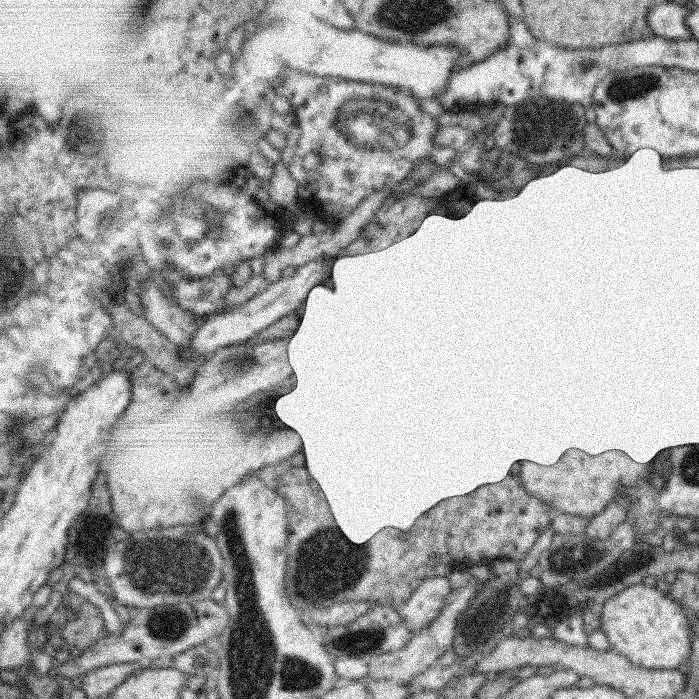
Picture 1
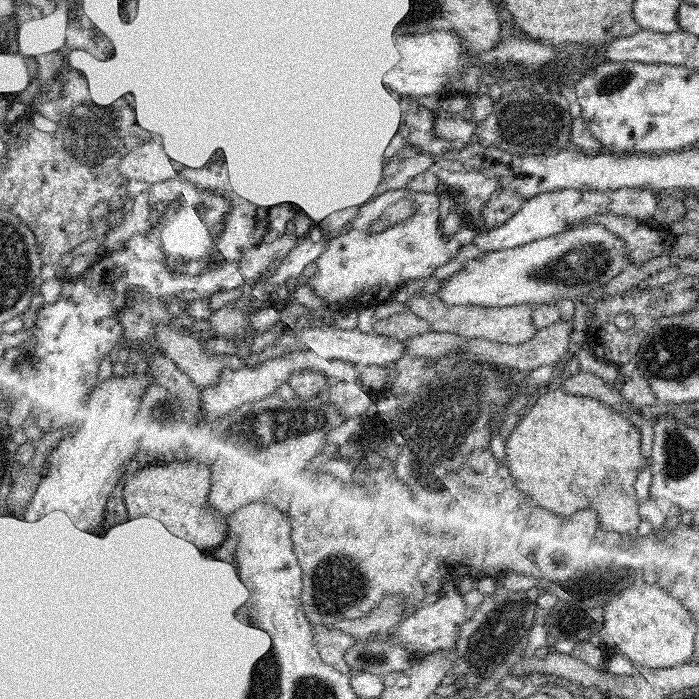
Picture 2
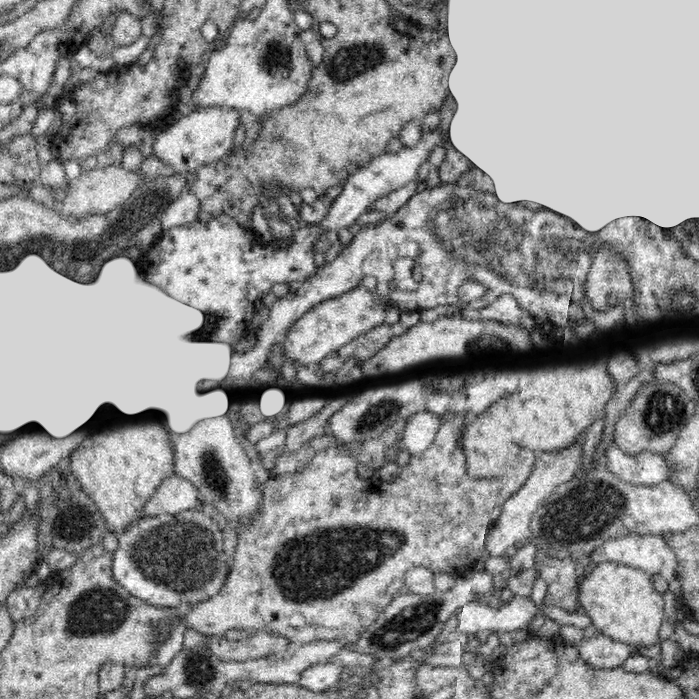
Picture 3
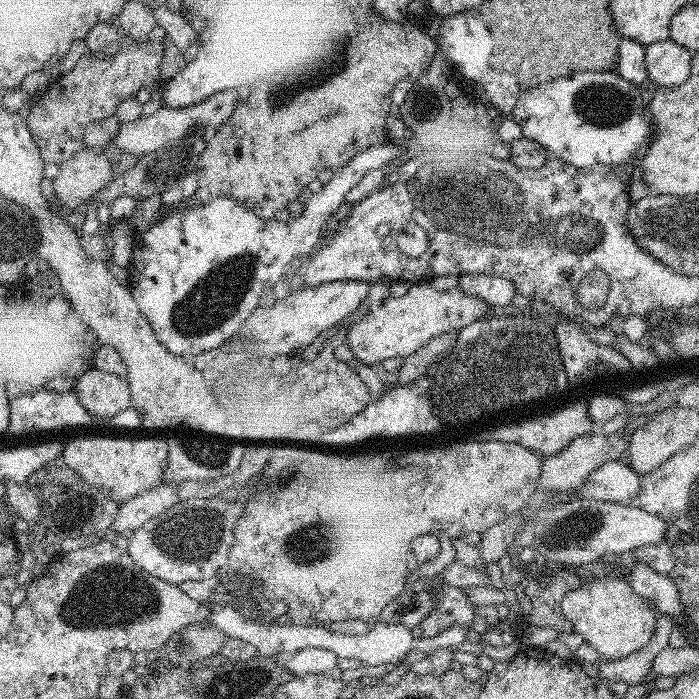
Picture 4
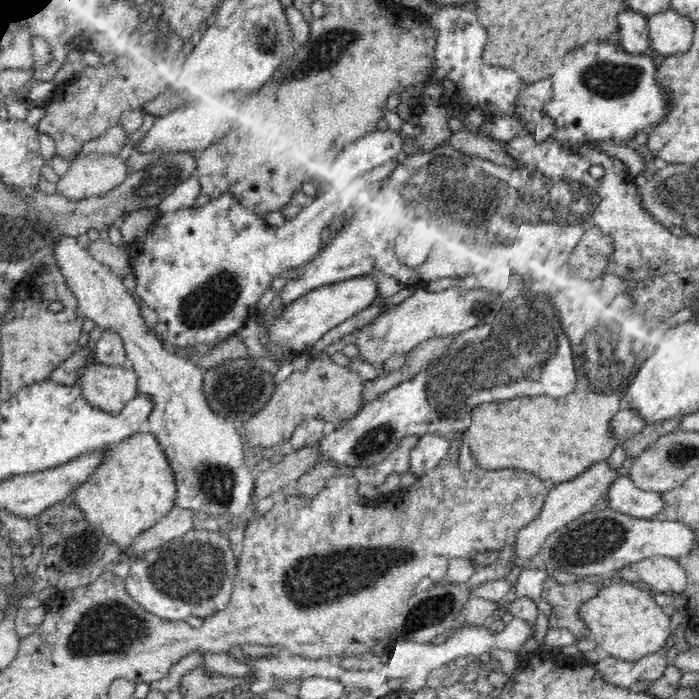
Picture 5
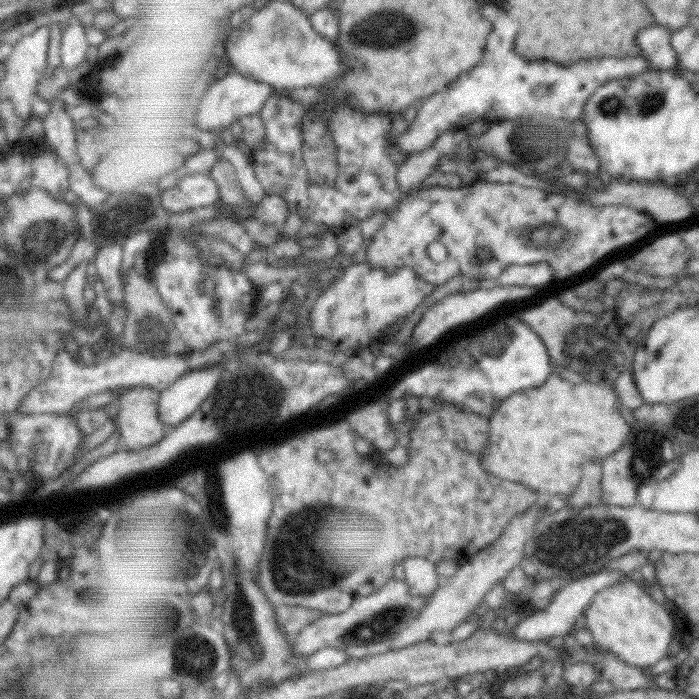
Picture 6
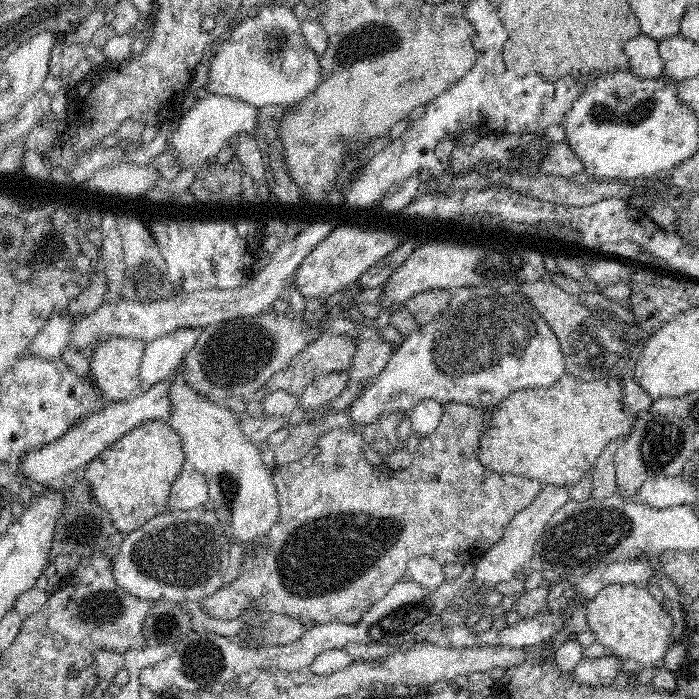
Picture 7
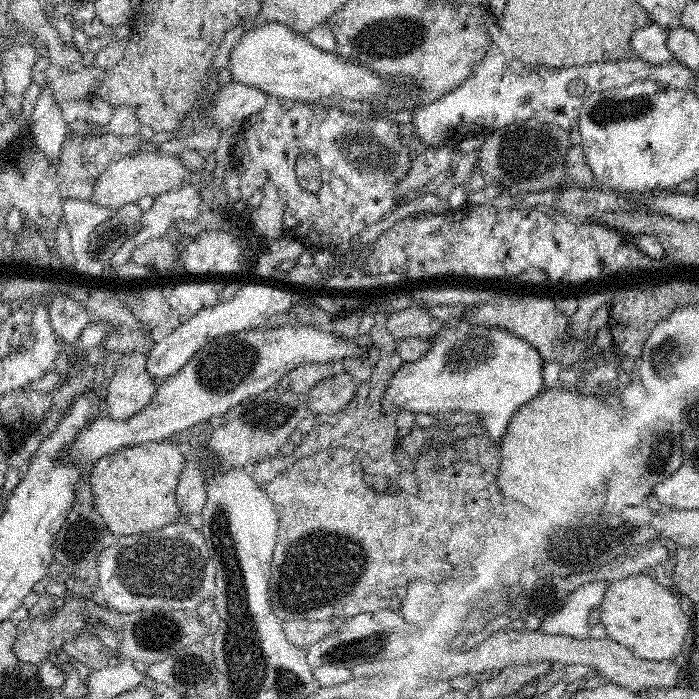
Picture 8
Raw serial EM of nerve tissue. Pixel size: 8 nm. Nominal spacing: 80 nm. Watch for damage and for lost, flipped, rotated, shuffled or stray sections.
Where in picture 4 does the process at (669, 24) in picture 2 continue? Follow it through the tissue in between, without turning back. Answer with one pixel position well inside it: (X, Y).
(633, 68)

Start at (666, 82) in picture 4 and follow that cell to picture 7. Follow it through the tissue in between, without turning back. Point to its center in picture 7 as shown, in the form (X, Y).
(683, 60)

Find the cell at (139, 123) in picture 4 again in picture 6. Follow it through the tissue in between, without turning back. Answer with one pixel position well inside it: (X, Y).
(236, 97)

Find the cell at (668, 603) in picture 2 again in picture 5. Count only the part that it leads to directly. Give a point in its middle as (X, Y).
(625, 622)

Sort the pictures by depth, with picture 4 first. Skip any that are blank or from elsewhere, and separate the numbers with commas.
4, 5, 3, 7, 6, 8, 1, 2

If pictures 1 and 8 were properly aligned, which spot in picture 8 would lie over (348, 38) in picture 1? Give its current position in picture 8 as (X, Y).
(338, 61)

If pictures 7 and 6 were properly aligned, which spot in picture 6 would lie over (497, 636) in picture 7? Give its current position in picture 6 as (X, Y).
(491, 633)

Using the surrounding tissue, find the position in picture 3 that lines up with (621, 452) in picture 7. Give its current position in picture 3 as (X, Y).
(616, 423)

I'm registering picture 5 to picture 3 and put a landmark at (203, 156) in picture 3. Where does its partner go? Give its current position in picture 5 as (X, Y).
(206, 142)

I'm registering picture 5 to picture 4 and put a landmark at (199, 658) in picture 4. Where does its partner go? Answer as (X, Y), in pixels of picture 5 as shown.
(203, 689)

